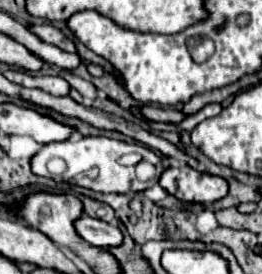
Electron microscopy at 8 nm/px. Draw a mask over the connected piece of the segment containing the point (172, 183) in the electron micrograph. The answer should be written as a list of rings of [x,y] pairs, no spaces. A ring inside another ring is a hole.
[[[191,166],[167,168],[161,174],[159,184],[171,196],[175,196],[183,202],[199,202],[199,204],[217,202],[223,196],[227,196],[227,192],[229,192],[225,178],[205,174],[205,172],[197,172]]]

